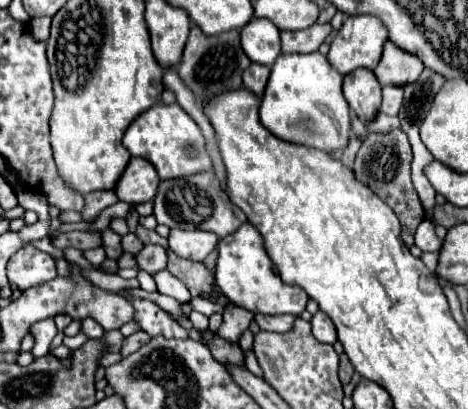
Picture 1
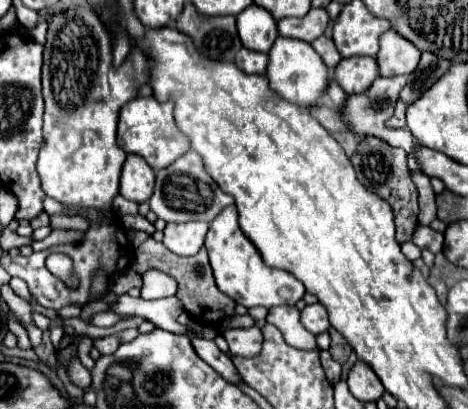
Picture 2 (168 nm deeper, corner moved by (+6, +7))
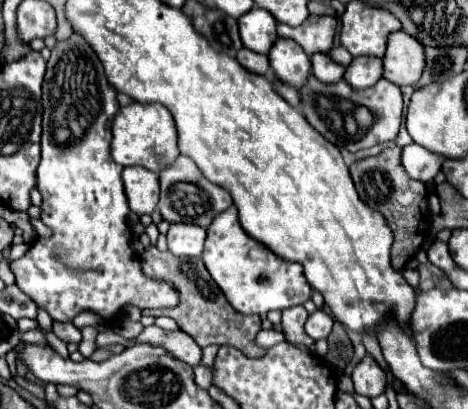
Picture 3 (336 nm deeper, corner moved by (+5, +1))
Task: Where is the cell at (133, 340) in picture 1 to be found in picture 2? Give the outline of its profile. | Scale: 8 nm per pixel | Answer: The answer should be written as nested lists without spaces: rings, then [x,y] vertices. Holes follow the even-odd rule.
[[[110,335],[110,337],[102,337],[102,339],[96,339],[94,341],[94,347],[104,355],[104,353],[114,353],[118,349],[120,341],[116,339],[116,335]]]

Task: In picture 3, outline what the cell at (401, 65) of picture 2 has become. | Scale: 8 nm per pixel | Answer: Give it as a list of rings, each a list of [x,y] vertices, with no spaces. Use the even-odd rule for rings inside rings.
[[[397,31],[387,39],[387,51],[383,57],[383,77],[391,83],[415,85],[425,67],[425,53],[423,45],[407,35],[405,31]]]

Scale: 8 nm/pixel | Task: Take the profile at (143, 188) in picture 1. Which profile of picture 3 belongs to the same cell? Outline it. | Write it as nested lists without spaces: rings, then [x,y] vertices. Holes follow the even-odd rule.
[[[125,167],[123,185],[133,213],[153,213],[159,201],[159,179],[153,171],[147,171],[145,167]]]

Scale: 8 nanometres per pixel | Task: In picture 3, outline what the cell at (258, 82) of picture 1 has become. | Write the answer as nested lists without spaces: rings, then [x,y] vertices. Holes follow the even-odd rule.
[[[245,47],[237,53],[237,61],[247,71],[257,73],[257,75],[265,75],[269,71],[269,59],[267,59],[267,55],[259,55],[259,53],[255,53],[251,49],[245,49]]]

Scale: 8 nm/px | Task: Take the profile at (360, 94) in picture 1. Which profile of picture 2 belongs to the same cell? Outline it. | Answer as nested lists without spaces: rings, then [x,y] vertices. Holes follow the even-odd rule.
[[[348,57],[342,59],[340,65],[334,69],[334,79],[348,95],[362,93],[364,89],[368,89],[368,85],[372,85],[376,77],[378,65],[374,57]]]

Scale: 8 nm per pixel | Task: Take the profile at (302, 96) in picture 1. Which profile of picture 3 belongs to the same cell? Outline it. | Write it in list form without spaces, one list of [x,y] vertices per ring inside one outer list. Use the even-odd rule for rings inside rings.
[[[277,39],[269,51],[269,61],[277,81],[287,83],[297,91],[305,87],[305,79],[311,75],[311,59],[301,51],[301,45],[289,39]]]

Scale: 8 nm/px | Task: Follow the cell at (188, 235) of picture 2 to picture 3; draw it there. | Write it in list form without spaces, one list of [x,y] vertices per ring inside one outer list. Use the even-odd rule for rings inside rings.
[[[191,223],[171,225],[167,231],[167,247],[177,257],[201,257],[207,231]]]

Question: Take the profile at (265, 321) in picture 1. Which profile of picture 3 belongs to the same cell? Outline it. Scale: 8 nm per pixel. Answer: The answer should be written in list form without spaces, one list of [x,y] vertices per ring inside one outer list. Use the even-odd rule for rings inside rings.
[[[301,305],[285,309],[283,317],[281,317],[281,327],[283,327],[283,335],[289,343],[293,343],[295,347],[301,347],[301,351],[315,353],[315,341],[309,339],[303,329],[307,315],[309,313]]]

